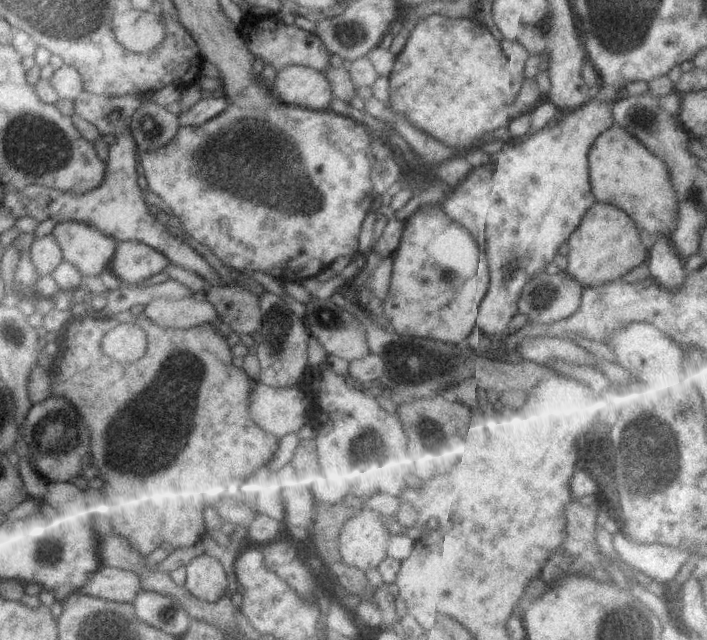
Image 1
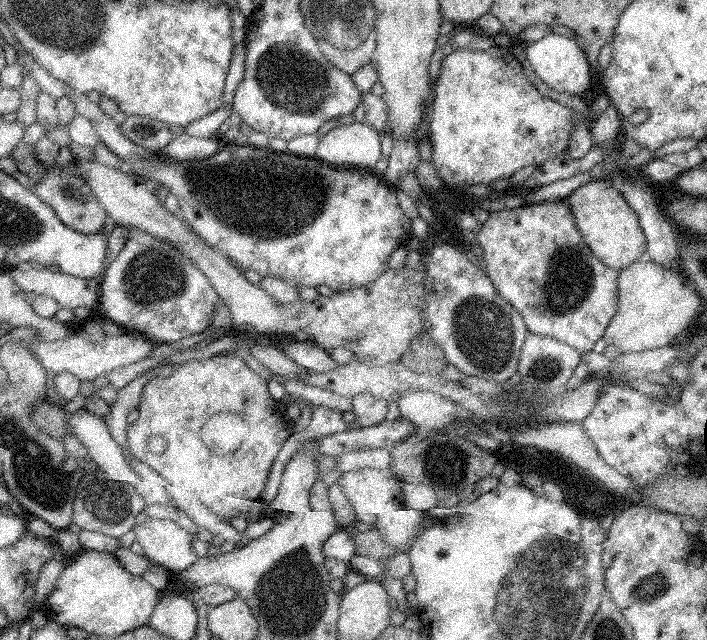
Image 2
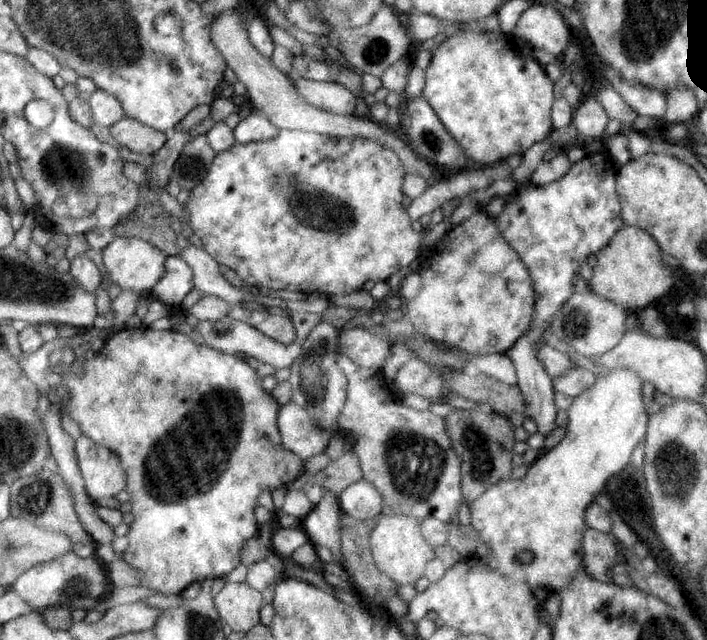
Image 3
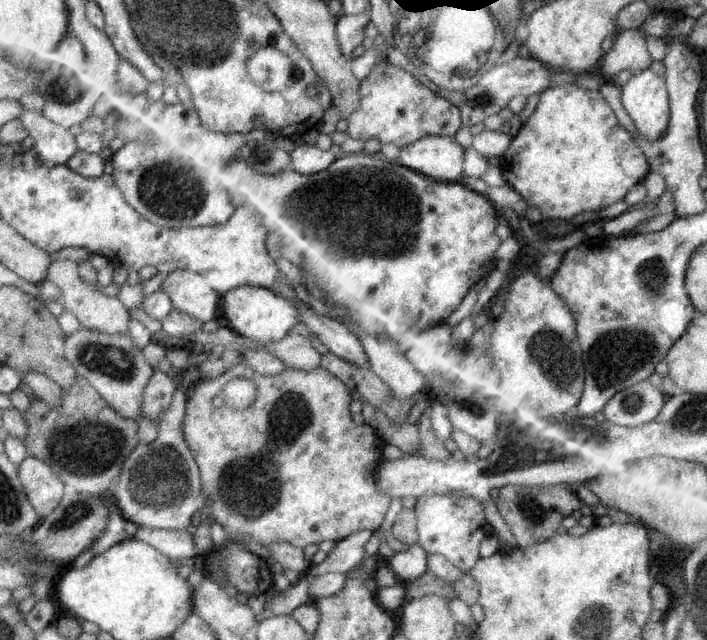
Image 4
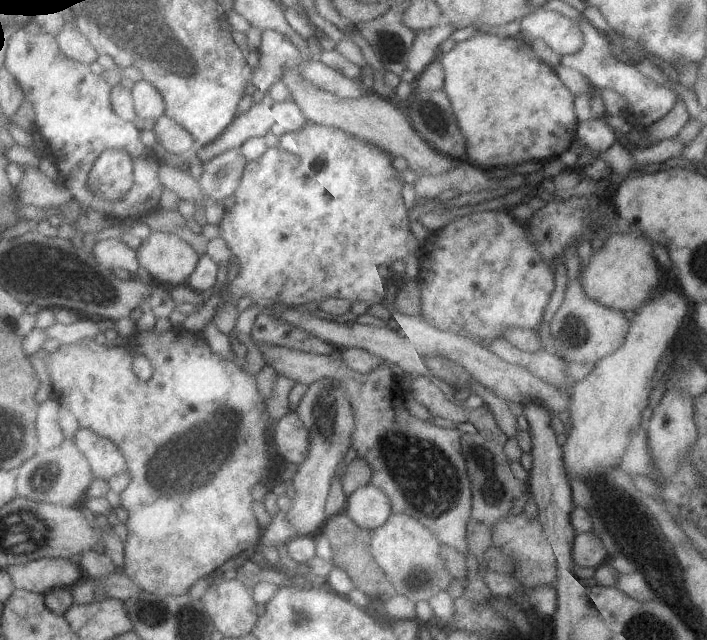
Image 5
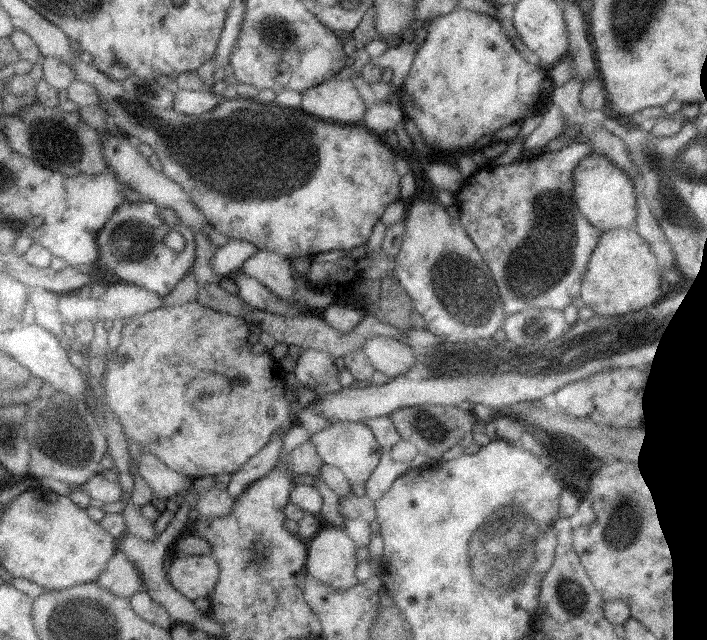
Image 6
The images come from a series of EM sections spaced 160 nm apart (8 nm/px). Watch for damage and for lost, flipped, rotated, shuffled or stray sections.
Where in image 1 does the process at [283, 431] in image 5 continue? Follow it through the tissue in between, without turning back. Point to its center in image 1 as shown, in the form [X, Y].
[278, 411]

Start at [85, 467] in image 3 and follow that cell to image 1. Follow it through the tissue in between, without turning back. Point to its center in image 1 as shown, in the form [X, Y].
[56, 438]

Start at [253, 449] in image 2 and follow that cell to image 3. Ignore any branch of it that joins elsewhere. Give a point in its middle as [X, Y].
[197, 436]

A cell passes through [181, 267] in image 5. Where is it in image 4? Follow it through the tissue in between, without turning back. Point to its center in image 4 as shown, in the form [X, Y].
[201, 303]

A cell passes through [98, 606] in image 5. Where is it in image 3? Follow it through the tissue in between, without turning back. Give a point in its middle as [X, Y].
[126, 619]

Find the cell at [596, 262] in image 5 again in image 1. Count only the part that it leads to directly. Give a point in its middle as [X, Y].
[606, 246]

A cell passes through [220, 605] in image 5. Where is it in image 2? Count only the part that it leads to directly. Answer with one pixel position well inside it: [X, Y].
[232, 623]

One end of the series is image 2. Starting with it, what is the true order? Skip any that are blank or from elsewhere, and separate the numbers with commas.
2, 6, 4, 1, 3, 5

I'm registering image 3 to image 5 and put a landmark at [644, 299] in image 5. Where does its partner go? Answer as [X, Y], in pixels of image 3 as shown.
[638, 291]

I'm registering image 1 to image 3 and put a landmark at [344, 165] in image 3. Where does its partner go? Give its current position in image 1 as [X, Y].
[308, 149]

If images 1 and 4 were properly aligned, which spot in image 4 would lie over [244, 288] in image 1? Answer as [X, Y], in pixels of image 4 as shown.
[356, 349]

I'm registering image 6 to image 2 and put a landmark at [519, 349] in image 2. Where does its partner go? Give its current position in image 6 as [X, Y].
[508, 309]

